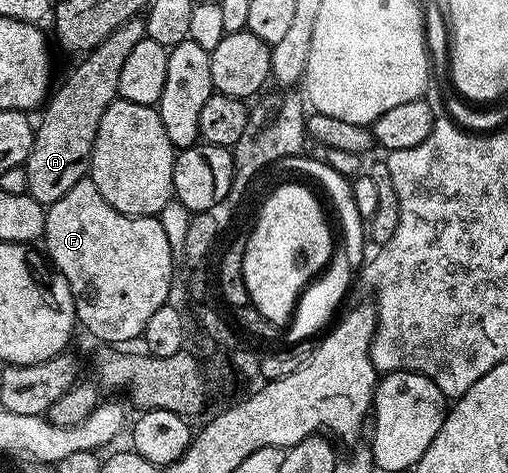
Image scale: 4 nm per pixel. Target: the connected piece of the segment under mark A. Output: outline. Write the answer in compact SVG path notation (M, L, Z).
M144 18L129 19L119 25L115 33L108 35L82 58L85 60L66 77L65 84L48 96L40 112L41 123L39 119L33 132L31 153L23 164L27 173L27 193L35 201L46 205L59 201L71 185L88 176L99 121L103 113L107 113L107 105L118 98L119 73L131 49L146 37Z

